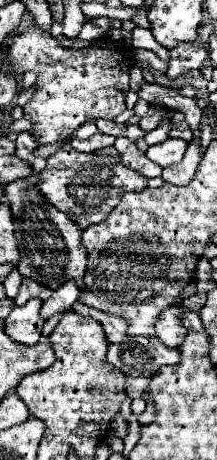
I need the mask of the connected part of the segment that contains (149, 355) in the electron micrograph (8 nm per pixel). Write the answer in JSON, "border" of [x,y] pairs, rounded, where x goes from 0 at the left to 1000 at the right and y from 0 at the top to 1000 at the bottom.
{"border":[[[576,735],[567,743],[539,748],[502,748],[502,791],[530,796],[539,804],[558,804],[585,817],[668,817],[696,822],[742,796],[797,796],[816,791],[834,778],[816,757],[760,757],[751,743],[733,743],[733,735]]]}

